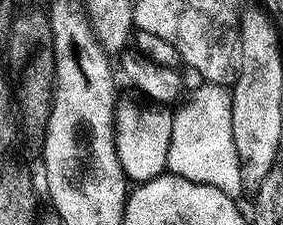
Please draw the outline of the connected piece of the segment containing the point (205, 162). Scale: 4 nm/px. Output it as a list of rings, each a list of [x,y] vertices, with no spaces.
[[[203,82],[198,86],[202,87],[195,89],[194,97],[181,110],[174,111],[166,171],[238,197],[244,184],[242,166],[232,141],[232,94],[220,83]]]

